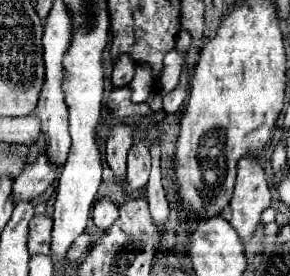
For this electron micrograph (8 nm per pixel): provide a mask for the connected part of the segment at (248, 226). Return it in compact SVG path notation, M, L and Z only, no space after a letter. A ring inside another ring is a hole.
M241 159L237 169L235 191L231 197L231 225L237 235L247 241L261 225L261 213L271 203L271 189L259 159Z

